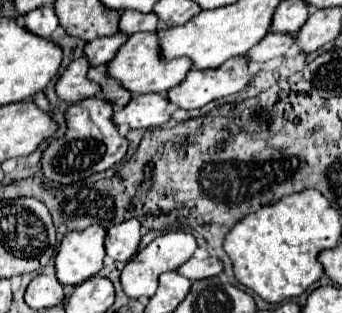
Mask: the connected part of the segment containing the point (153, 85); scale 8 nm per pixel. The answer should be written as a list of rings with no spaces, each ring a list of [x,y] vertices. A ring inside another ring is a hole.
[[[157,31],[153,35],[131,35],[129,41],[119,49],[113,61],[109,61],[109,75],[119,79],[131,93],[167,93],[177,83],[185,81],[185,75],[193,69],[193,61],[179,57],[165,61],[161,55],[161,43]]]

